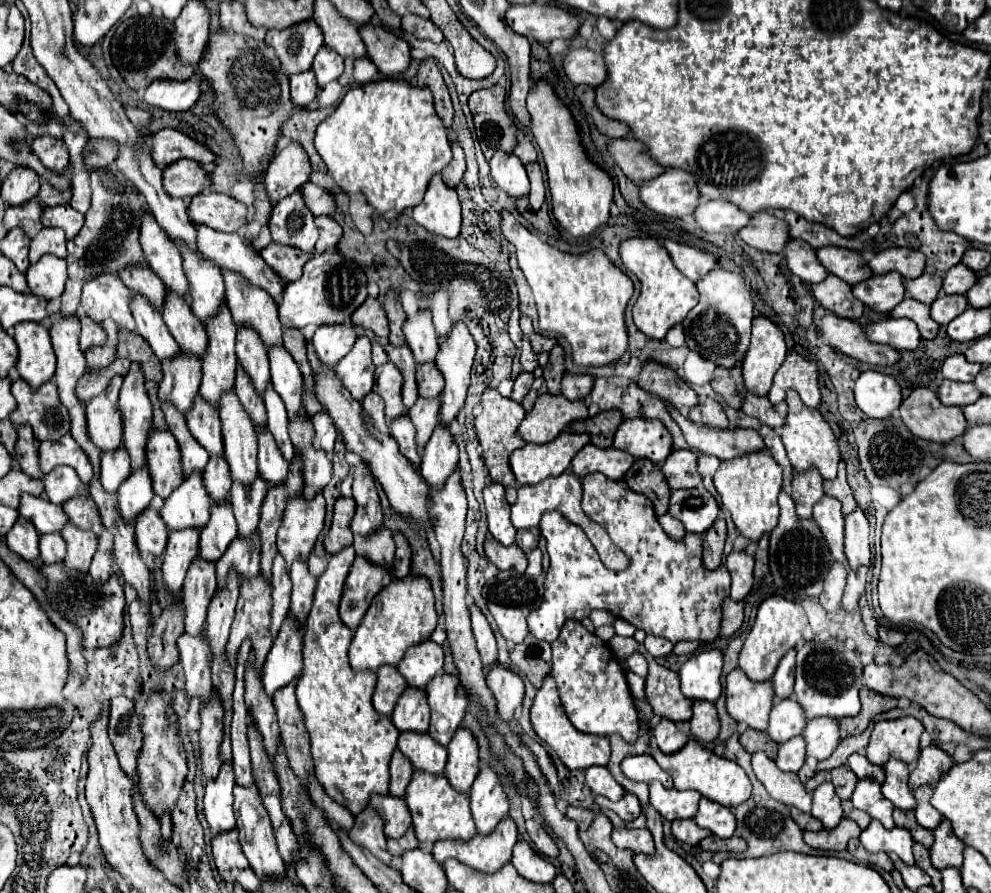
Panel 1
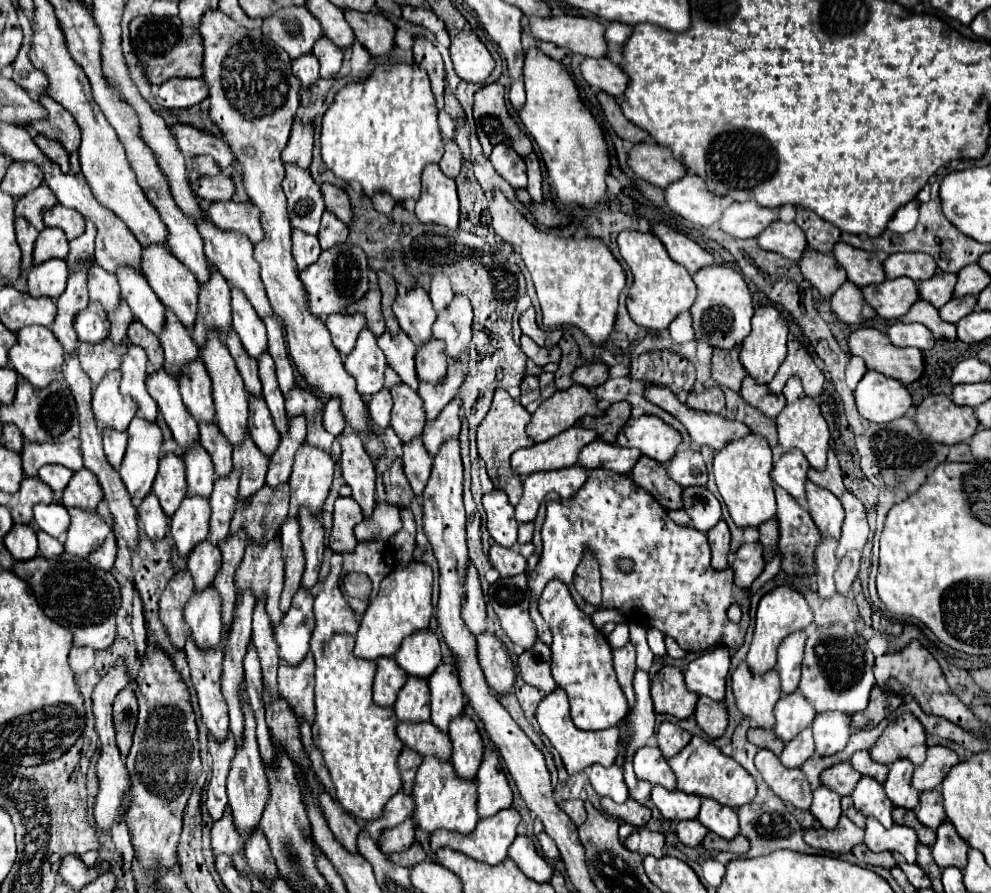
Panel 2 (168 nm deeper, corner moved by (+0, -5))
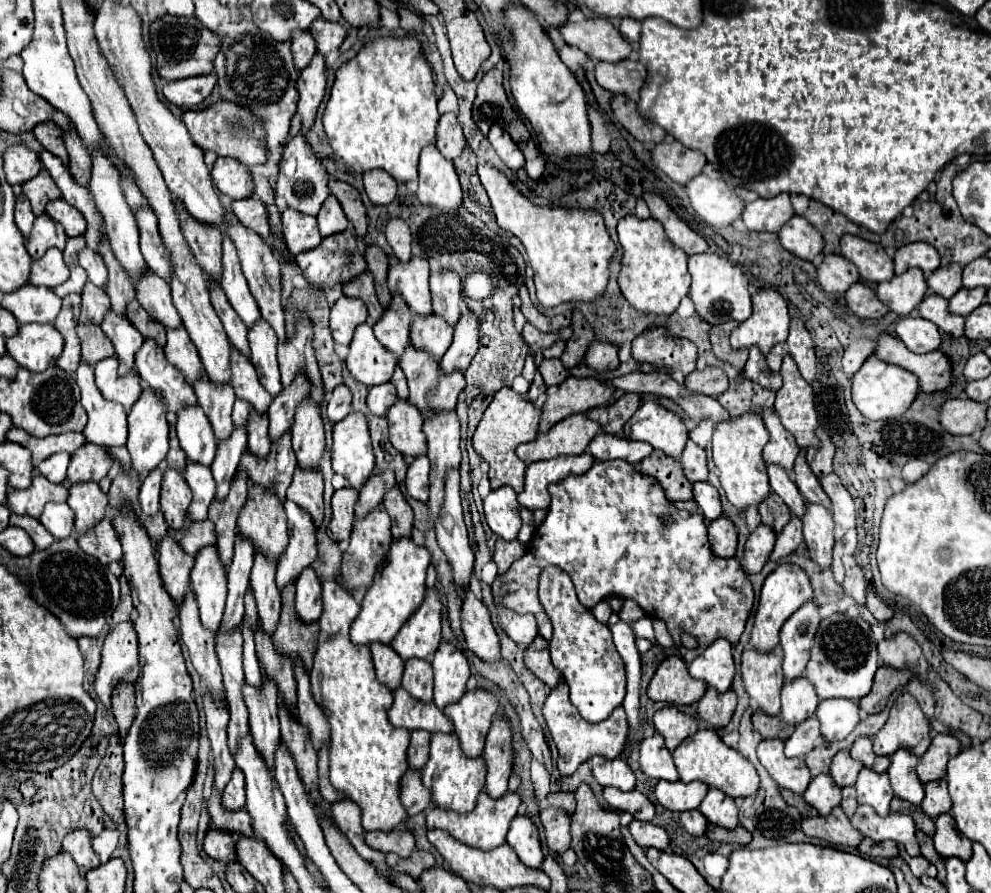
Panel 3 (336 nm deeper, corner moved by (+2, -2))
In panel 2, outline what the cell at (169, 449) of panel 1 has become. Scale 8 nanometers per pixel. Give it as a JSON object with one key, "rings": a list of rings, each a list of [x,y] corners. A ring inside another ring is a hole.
{"rings":[[[174,452],[160,458],[160,470],[154,480],[154,494],[166,516],[172,516],[186,496],[186,464]]]}

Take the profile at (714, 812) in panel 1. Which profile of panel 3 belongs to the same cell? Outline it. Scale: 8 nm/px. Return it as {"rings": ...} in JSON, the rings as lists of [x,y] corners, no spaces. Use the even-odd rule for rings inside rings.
{"rings":[[[710,789],[698,809],[714,825],[722,825],[726,829],[734,829],[738,825],[738,807],[734,799],[720,789]]]}

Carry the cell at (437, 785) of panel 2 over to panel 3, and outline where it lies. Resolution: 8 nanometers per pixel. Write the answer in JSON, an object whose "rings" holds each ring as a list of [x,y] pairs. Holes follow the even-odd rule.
{"rings":[[[434,733],[430,743],[430,759],[422,771],[424,785],[432,791],[432,803],[458,813],[468,813],[476,805],[478,793],[484,789],[486,761],[482,757],[472,759],[462,755],[462,747],[454,733]]]}

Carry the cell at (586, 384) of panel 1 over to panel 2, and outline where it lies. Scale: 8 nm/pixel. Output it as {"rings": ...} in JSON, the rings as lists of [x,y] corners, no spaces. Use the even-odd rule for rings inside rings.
{"rings":[[[596,362],[582,364],[572,374],[572,382],[580,384],[580,386],[586,386],[586,388],[596,388],[596,386],[604,384],[606,378],[608,378],[608,366],[596,364]]]}

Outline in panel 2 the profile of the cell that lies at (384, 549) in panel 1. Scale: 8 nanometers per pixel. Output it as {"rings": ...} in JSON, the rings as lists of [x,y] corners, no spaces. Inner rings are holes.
{"rings":[[[378,502],[374,508],[374,516],[370,520],[360,522],[354,528],[358,542],[388,542],[400,528],[400,516],[398,508],[390,506],[386,502]]]}

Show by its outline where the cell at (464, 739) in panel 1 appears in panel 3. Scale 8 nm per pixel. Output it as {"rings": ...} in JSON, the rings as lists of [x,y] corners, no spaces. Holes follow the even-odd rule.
{"rings":[[[474,689],[466,691],[454,705],[446,705],[444,715],[452,719],[454,731],[460,737],[462,751],[468,757],[482,755],[488,729],[494,715],[498,713],[498,701],[498,695],[486,689]]]}

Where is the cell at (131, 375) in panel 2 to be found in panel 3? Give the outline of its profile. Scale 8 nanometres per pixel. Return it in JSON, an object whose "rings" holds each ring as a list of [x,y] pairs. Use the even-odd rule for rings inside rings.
{"rings":[[[110,309],[102,321],[102,331],[112,339],[116,355],[120,359],[120,373],[124,375],[128,369],[134,367],[134,355],[144,343],[144,337],[126,321],[126,315],[118,315]]]}

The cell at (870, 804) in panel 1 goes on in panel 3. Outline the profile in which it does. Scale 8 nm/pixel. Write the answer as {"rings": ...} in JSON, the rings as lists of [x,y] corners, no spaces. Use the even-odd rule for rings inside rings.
{"rings":[[[862,769],[858,773],[856,781],[856,799],[858,803],[872,805],[874,811],[882,817],[890,813],[890,801],[892,801],[892,787],[886,777],[886,773],[876,773],[874,769]]]}

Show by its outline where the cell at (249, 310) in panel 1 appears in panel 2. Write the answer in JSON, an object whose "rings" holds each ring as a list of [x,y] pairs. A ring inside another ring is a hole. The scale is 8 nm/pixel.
{"rings":[[[204,214],[202,224],[198,224],[198,230],[200,230],[200,234],[202,234],[204,252],[206,252],[206,256],[208,256],[210,266],[214,266],[214,268],[230,282],[230,286],[240,288],[240,290],[244,292],[244,296],[246,296],[248,302],[254,306],[254,310],[256,310],[256,314],[258,314],[260,318],[266,318],[266,316],[276,318],[276,314],[272,312],[272,306],[270,306],[270,302],[268,302],[268,296],[266,296],[266,292],[264,292],[264,284],[262,284],[262,280],[260,280],[260,266],[258,266],[258,262],[256,262],[254,256],[252,256],[252,242],[250,242],[246,236],[240,236],[240,234],[234,234],[234,232],[222,232],[222,230],[218,230],[216,226],[210,224],[210,220],[206,218],[206,214]]]}

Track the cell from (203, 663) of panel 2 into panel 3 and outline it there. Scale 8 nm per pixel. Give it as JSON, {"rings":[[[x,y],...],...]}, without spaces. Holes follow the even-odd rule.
{"rings":[[[192,591],[186,593],[182,607],[178,609],[178,617],[180,617],[180,637],[182,637],[184,645],[188,647],[194,669],[204,679],[210,695],[214,695],[216,699],[224,697],[220,663],[218,663],[218,657],[214,651],[214,631],[208,631],[202,625],[200,617],[198,617],[198,605],[194,601]]]}

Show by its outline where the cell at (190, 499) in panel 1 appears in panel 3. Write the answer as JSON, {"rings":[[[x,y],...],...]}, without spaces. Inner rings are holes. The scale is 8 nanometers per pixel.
{"rings":[[[190,405],[190,409],[178,409],[176,431],[188,459],[202,465],[212,463],[218,441],[214,441],[214,433],[210,433],[210,421],[206,421],[202,409],[196,405]]]}

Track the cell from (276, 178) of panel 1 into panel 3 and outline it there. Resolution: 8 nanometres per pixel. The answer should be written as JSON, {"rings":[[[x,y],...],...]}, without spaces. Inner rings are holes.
{"rings":[[[316,53],[314,61],[310,61],[310,65],[306,65],[306,69],[302,69],[298,77],[298,93],[300,93],[298,115],[302,117],[302,133],[306,133],[314,123],[314,115],[324,97],[324,91],[326,91],[326,65],[322,53]]]}

